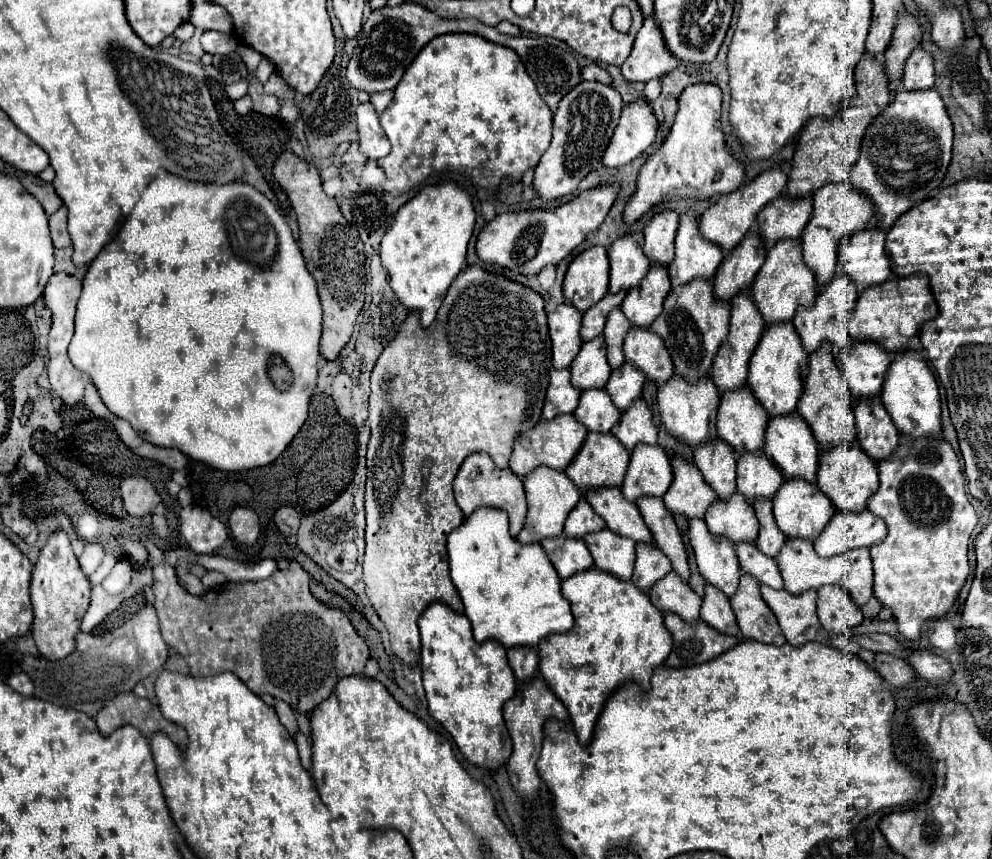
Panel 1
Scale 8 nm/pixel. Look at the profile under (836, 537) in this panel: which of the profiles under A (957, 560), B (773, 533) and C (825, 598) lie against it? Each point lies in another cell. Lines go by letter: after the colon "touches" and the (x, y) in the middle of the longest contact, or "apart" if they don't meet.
A: touches (884, 523)
B: apart
C: apart

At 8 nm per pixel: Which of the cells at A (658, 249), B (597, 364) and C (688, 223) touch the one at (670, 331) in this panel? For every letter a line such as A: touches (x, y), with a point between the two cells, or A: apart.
A: apart
B: apart
C: touches (693, 282)

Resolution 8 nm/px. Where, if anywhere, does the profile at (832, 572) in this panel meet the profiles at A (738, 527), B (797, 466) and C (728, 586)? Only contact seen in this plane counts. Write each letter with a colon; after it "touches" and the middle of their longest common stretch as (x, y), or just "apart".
A: apart
B: apart
C: apart

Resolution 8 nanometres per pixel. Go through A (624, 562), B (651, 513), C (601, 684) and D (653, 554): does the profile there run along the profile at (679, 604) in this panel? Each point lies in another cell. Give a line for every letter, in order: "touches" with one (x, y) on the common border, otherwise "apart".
A: apart
B: touches (679, 577)
C: touches (653, 605)
D: touches (659, 581)

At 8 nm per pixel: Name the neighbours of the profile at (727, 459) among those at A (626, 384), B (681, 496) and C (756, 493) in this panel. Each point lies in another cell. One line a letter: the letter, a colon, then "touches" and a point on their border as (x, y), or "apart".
A: apart
B: touches (705, 481)
C: touches (735, 475)

